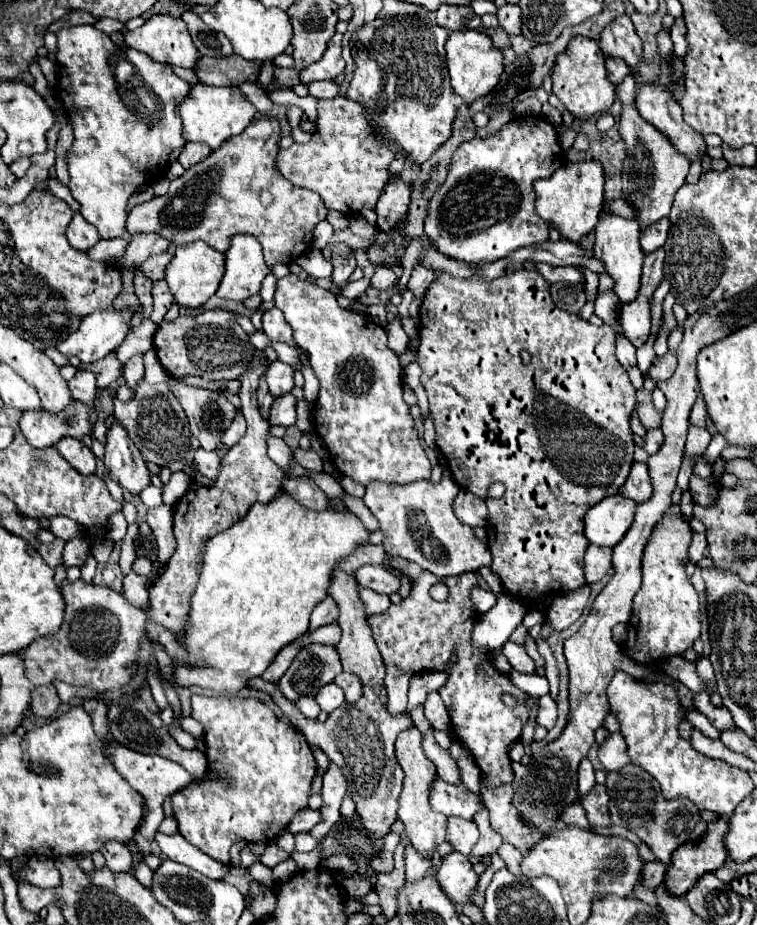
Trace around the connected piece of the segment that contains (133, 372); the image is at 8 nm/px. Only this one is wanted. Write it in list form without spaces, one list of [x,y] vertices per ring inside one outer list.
[[[136,354],[124,364],[124,380],[126,380],[126,386],[130,390],[136,390],[136,386],[140,384],[140,380],[144,376],[144,360],[142,360],[142,356],[144,354]]]

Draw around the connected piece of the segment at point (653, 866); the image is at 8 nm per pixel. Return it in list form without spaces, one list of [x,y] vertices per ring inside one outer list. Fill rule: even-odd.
[[[646,862],[640,882],[642,882],[644,888],[656,890],[656,888],[662,884],[664,874],[666,874],[666,866],[664,866],[664,864],[660,864],[660,862]]]

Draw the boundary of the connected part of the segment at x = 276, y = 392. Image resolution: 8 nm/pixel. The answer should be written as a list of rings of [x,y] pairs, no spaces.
[[[276,360],[268,366],[264,376],[266,376],[272,396],[276,396],[276,398],[282,394],[288,394],[294,388],[294,368],[290,364]]]

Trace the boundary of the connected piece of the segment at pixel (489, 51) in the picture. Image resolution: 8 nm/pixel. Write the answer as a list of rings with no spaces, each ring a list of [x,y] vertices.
[[[478,30],[452,32],[446,42],[446,52],[448,52],[446,60],[448,60],[450,78],[452,78],[452,88],[466,104],[472,104],[476,98],[482,98],[484,94],[490,94],[500,82],[500,74],[504,70],[502,50],[496,48],[484,32],[478,32]]]

